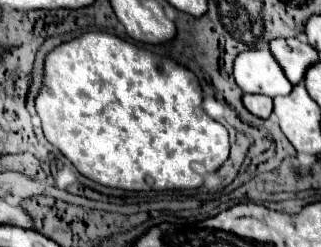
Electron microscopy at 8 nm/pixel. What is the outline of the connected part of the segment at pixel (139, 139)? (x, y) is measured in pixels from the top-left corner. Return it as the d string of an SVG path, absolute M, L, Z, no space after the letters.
M93 31L93 33L85 33L73 41L67 41L59 47L55 47L47 59L45 59L45 83L43 83L43 89L35 101L35 107L37 107L37 115L41 117L43 121L43 133L45 133L45 139L57 147L73 165L75 169L103 185L103 187L111 187L111 189L123 189L123 191L175 191L175 189L197 189L203 185L203 171L205 173L213 173L217 171L229 157L229 135L227 135L227 129L213 121L201 107L201 101L203 101L203 95L201 95L201 87L199 87L199 81L197 77L173 63L171 59L165 59L165 57L159 57L159 55L153 55L151 51L141 51L137 45L129 43L129 41L123 41L115 35L109 35L109 33L103 33L103 31Z

